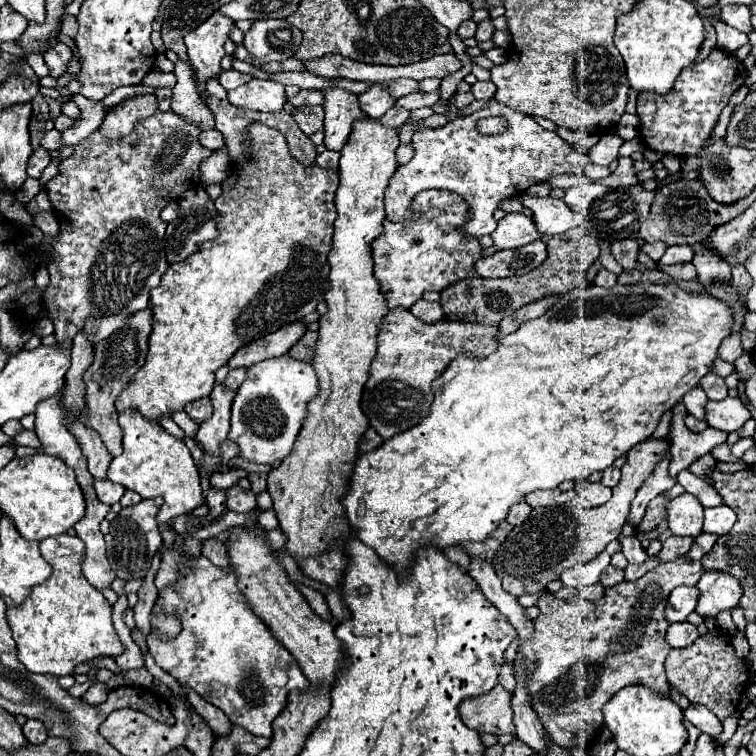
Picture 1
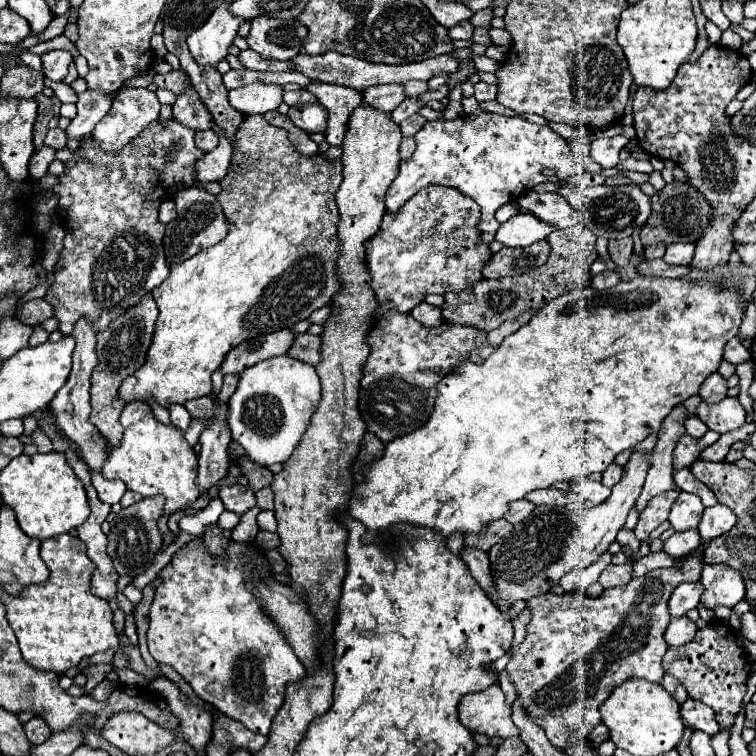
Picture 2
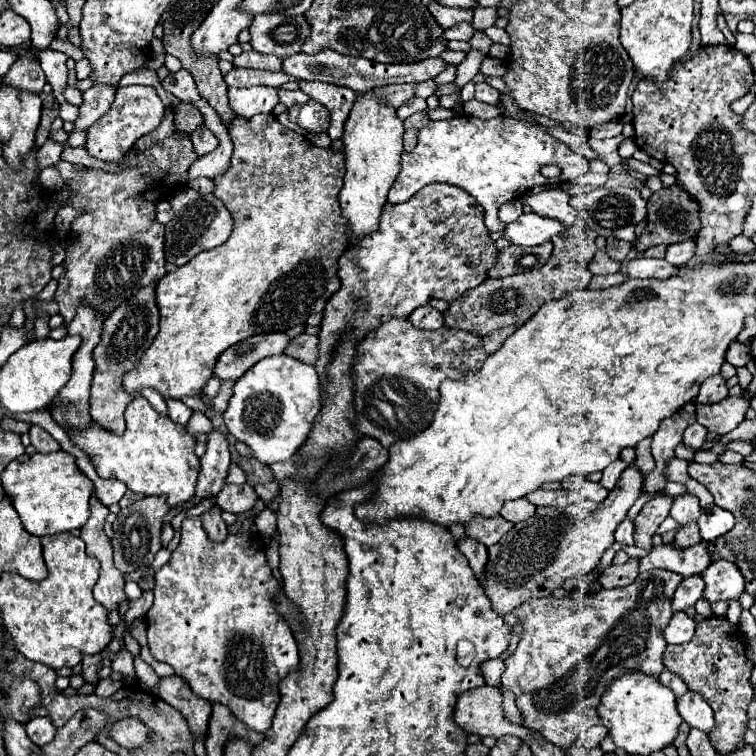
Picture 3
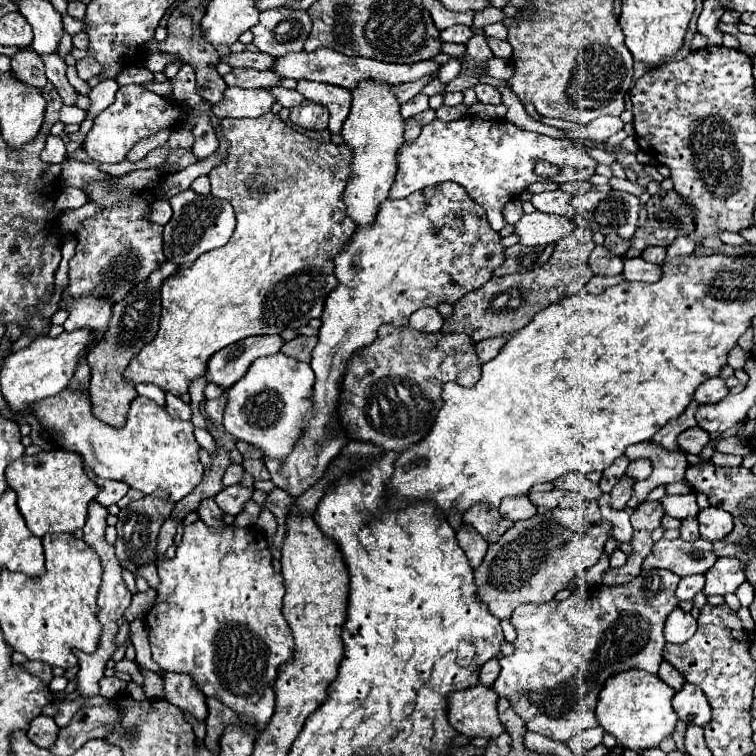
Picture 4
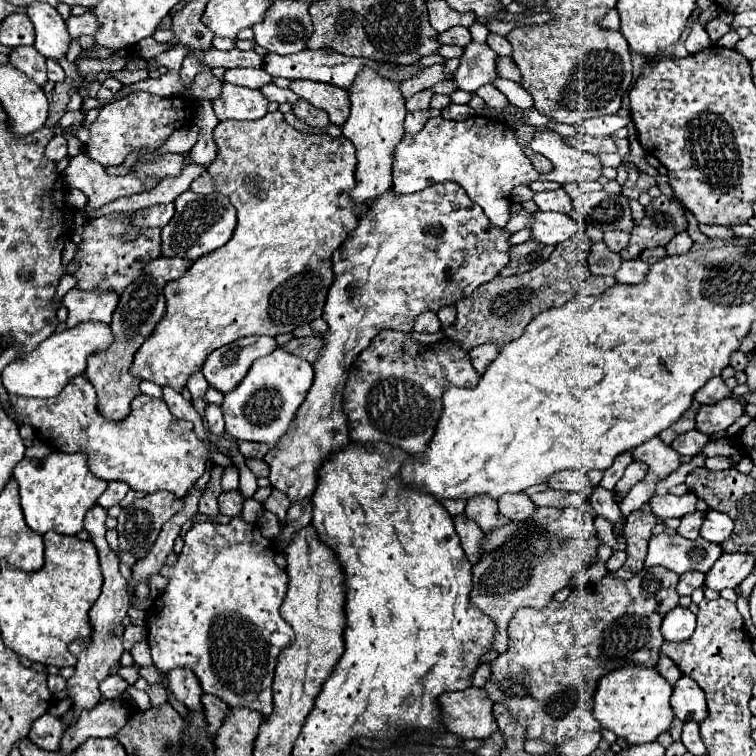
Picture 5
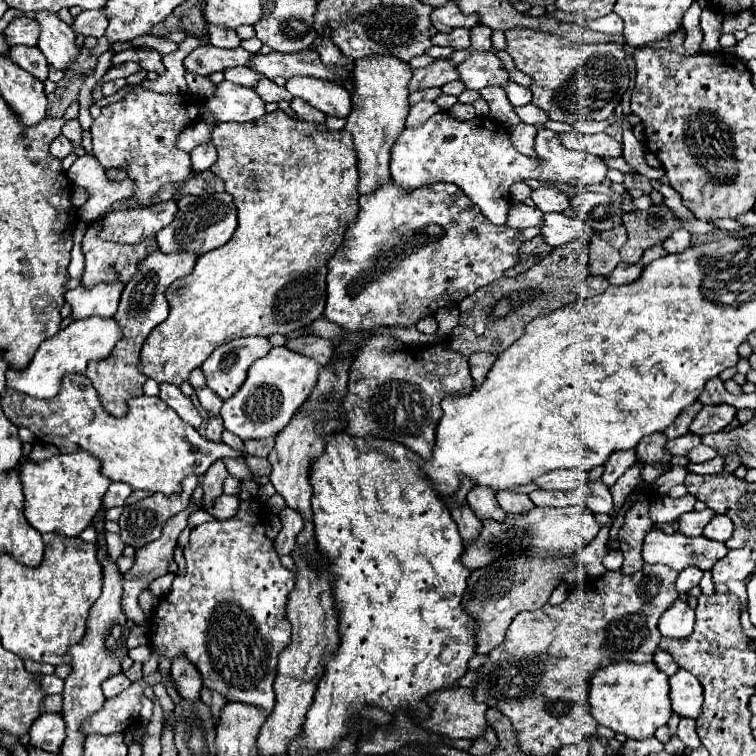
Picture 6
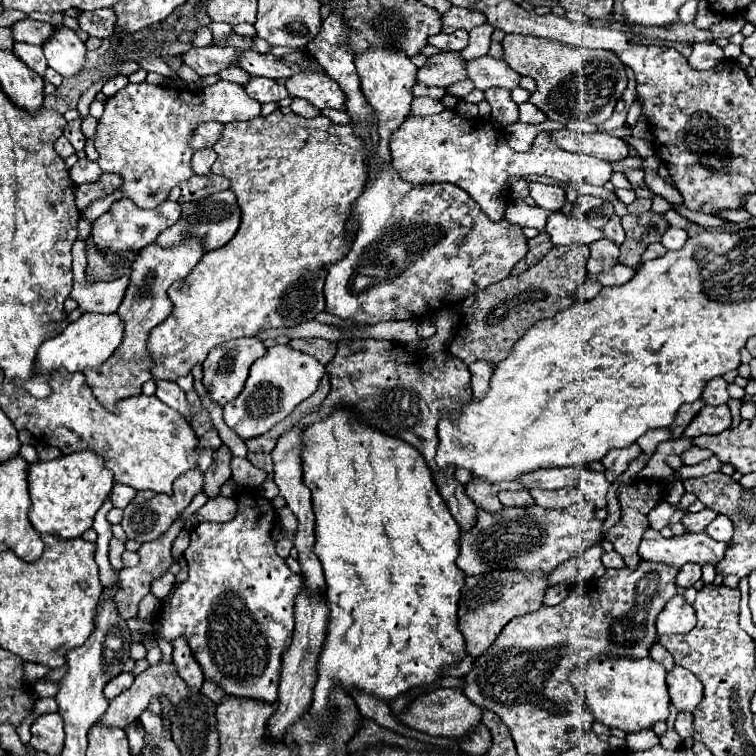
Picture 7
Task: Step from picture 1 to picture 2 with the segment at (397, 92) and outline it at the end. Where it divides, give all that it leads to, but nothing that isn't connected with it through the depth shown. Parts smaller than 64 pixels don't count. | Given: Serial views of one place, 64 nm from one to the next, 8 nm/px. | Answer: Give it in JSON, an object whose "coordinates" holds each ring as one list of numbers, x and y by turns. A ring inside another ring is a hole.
{"coordinates":[[410,80,410,82,404,84,404,88,406,88,408,96,422,96,422,94,428,92,428,82,418,82,418,80,414,82,414,80]]}

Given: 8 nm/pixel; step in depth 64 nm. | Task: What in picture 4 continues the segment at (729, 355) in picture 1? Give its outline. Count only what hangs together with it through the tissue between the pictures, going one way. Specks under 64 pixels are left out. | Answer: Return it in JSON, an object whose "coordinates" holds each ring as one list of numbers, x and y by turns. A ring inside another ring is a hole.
{"coordinates":[[736,346,736,348,730,352,730,356,728,356,728,364,730,364,734,370,744,368,744,364,746,364,748,356,750,356,748,352,744,352,740,346]]}

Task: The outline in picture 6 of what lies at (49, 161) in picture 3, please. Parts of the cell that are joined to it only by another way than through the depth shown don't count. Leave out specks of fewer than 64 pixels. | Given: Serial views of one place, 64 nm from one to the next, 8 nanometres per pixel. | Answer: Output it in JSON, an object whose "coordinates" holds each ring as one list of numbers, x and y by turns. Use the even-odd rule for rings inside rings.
{"coordinates":[[58,136,52,144,50,144,50,152,52,152,52,156,56,156,56,158,66,158,68,154,72,154,72,144,70,144,70,140,68,138,64,138,64,136]]}

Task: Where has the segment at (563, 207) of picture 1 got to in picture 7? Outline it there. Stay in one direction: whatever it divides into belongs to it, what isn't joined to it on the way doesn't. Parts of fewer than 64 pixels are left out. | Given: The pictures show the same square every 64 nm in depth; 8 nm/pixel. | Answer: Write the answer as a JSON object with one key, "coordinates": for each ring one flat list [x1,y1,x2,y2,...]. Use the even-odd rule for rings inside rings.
{"coordinates":[[528,182,528,186,530,186,530,196,536,200,540,208,556,212,566,202,564,190,560,186,550,186,550,184,540,184,540,182]]}

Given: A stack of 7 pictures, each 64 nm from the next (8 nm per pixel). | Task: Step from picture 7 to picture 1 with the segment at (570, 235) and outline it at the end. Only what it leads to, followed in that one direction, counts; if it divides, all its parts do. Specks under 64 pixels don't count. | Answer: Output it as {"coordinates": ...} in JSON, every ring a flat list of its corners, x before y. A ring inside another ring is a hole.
{"coordinates":[[512,212,506,218,498,222,498,228,494,230,494,246,498,250,504,248,520,248,524,244,530,244,534,240,540,240,544,234,538,232,534,220,522,212]]}

